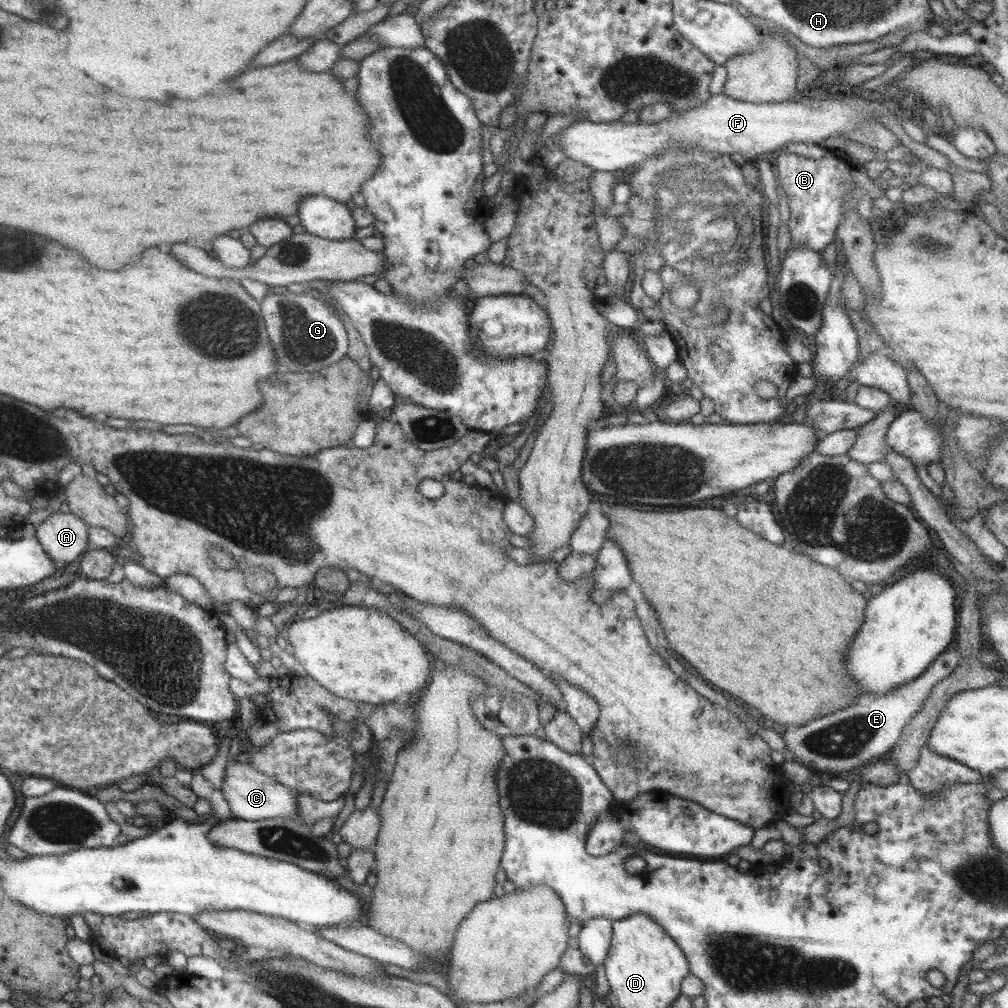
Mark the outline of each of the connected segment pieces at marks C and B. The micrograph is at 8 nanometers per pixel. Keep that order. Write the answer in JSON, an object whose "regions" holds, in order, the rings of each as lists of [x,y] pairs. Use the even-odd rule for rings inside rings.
{"regions":[[[[239,757],[226,763],[220,791],[234,818],[247,821],[277,817],[289,817],[293,820],[298,818],[293,790],[279,784],[274,778],[260,773],[243,758]]],[[[825,149],[821,158],[803,158],[795,153],[782,152],[775,158],[778,184],[788,198],[788,227],[791,244],[802,244],[811,250],[823,250],[831,241],[837,241],[836,228],[844,216],[844,208],[855,208],[862,193],[849,169],[849,158],[837,150]]]]}

